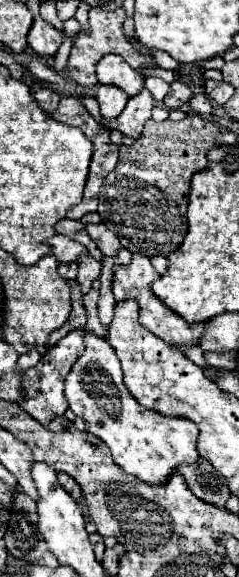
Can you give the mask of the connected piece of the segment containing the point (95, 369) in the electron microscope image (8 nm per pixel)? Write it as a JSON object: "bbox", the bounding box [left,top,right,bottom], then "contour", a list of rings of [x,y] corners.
{"bbox":[65,332,199,486],"contour":[[[91,332],[85,334],[85,352],[83,356],[73,364],[73,370],[69,372],[67,380],[65,380],[65,398],[69,402],[69,408],[75,412],[75,416],[83,418],[87,424],[87,432],[95,434],[97,438],[101,438],[111,454],[113,460],[131,476],[137,476],[139,480],[147,482],[147,484],[155,484],[161,486],[169,480],[169,476],[177,470],[177,464],[195,464],[199,460],[199,452],[195,448],[197,444],[197,424],[189,422],[185,418],[165,418],[157,412],[145,410],[139,402],[133,400],[133,396],[129,394],[129,390],[123,384],[123,372],[121,372],[121,364],[113,352],[113,348],[109,346],[109,342],[105,338],[99,338]]]}

